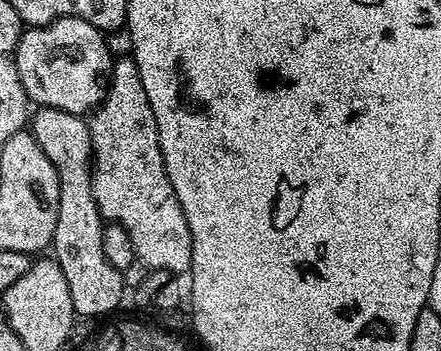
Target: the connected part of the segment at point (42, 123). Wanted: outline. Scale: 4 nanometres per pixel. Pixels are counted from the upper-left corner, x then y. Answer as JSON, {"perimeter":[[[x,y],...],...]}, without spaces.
{"perimeter":[[[38,108],[31,117],[31,132],[35,143],[43,147],[43,155],[51,159],[55,175],[59,175],[59,211],[55,219],[52,256],[67,278],[74,314],[78,318],[98,319],[120,307],[121,296],[127,293],[127,288],[122,270],[111,267],[111,263],[107,263],[107,255],[103,255],[105,225],[93,194],[93,135],[90,122],[80,113]]]}

